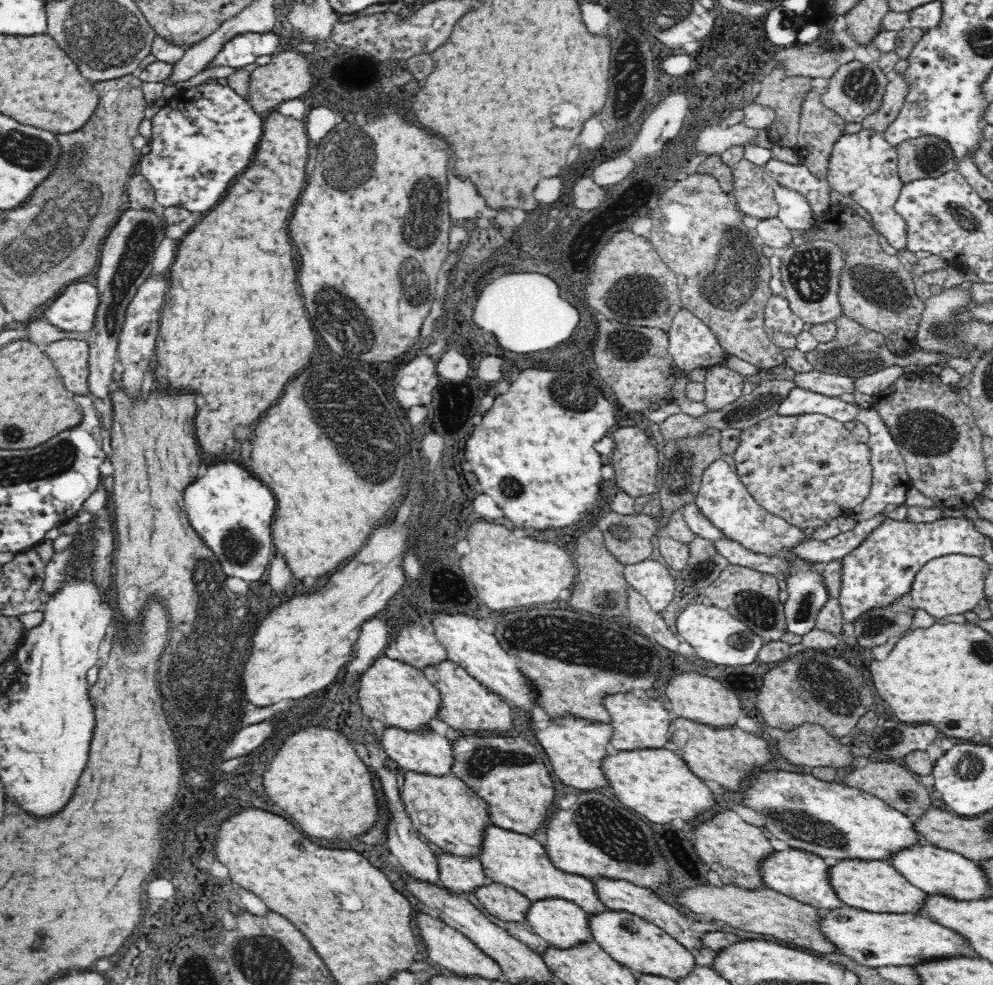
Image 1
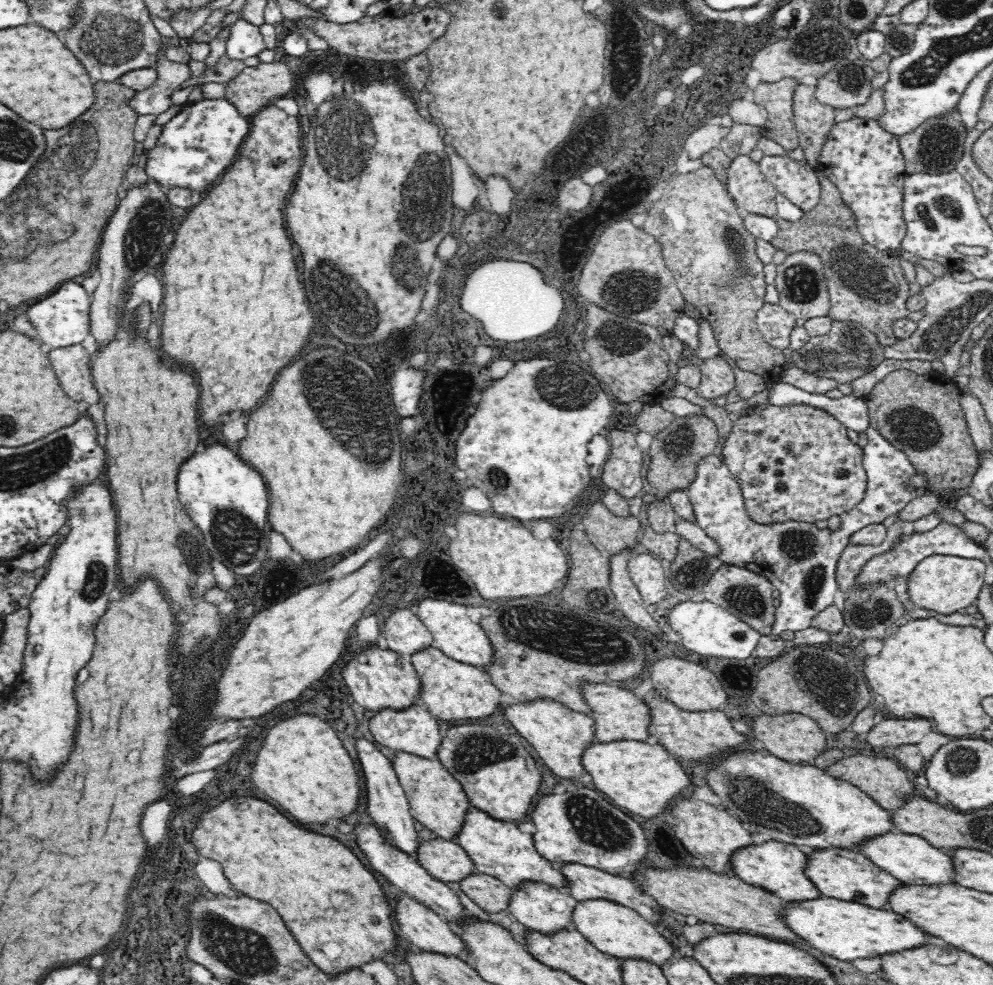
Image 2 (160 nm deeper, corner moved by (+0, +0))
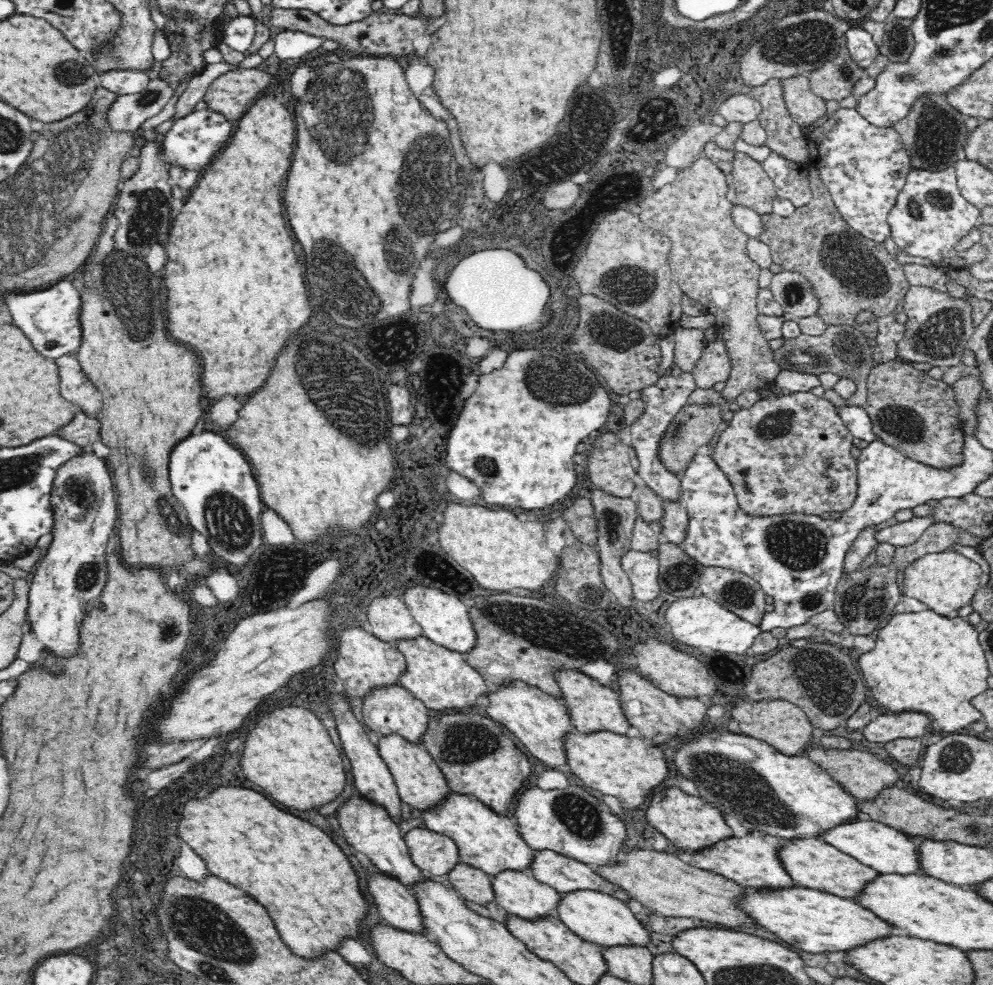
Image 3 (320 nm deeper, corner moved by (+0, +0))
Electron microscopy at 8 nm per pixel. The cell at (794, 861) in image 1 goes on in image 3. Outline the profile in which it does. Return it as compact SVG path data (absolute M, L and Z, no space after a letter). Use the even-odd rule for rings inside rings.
M746 831L744 835L724 840L724 842L708 848L704 852L694 852L694 854L691 854L688 864L720 873L722 876L751 889L773 889L776 891L794 889L799 885L792 879L790 873L786 871L786 867L784 867L784 863L780 859L782 846L784 846L784 839L780 837L758 831Z

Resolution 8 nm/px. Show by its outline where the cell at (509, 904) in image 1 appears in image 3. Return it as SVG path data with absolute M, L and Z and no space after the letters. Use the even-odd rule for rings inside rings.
M461 862L448 874L453 889L465 901L486 906L495 900L495 884L492 875Z

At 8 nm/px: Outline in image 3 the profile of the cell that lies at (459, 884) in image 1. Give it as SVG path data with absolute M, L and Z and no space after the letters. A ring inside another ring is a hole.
M418 827L406 832L404 840L412 860L424 875L444 876L461 863L460 849L448 836Z

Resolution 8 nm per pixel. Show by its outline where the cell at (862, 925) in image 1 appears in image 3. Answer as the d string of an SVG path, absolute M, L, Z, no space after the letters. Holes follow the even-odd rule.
M802 886L782 891L755 888L743 899L741 908L746 909L759 922L759 926L780 936L784 944L811 954L848 953L874 940L884 940L893 935L891 922L883 920L856 900L839 898Z

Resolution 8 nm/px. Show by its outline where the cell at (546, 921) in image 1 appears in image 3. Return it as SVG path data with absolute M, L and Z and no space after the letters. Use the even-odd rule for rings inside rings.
M506 871L492 878L495 900L511 916L540 921L555 916L563 902L562 892L525 871Z

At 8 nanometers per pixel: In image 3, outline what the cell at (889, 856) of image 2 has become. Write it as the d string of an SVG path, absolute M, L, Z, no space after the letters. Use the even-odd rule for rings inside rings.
M868 817L844 824L839 828L832 828L820 838L823 842L828 842L840 851L856 857L866 866L881 872L881 874L899 874L900 876L910 876L910 874L924 873L922 867L922 855L920 855L919 840L899 829L876 822Z

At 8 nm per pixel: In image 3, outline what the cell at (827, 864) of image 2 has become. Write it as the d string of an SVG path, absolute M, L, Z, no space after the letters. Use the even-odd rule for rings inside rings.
M820 838L784 839L784 846L780 850L780 859L782 859L786 871L799 886L844 899L856 900L864 895L867 887L874 883L874 880L881 874L861 863L856 857L840 851L839 848L823 842Z

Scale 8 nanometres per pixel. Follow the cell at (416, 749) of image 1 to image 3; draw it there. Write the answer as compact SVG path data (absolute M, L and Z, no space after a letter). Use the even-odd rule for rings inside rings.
M388 686L388 688L378 688L372 694L362 700L361 714L363 720L370 730L374 730L380 736L390 736L396 734L407 740L409 744L422 746L424 736L428 732L428 707L418 700L413 694L404 687Z

